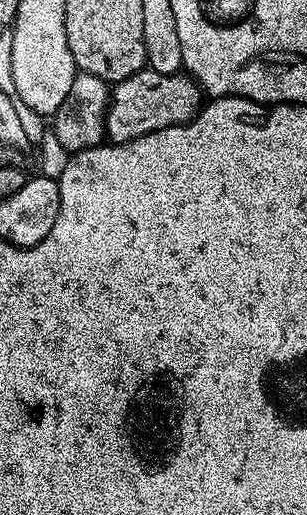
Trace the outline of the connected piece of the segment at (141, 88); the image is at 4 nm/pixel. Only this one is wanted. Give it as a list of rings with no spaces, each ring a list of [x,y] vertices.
[[[148,68],[138,70],[133,76],[114,83],[113,89],[110,91],[107,103],[106,137],[112,143],[118,144],[129,140],[137,140],[141,136],[145,136],[149,132],[157,132],[161,128],[180,126],[182,122],[190,122],[199,113],[204,102],[205,95],[200,90],[199,83],[186,73],[162,75],[161,72],[155,72]]]

